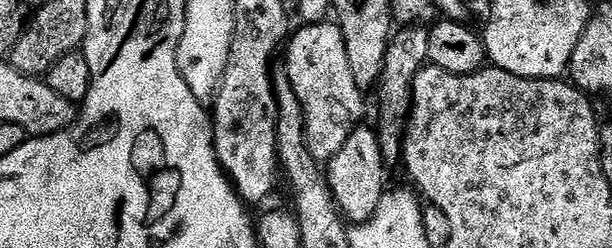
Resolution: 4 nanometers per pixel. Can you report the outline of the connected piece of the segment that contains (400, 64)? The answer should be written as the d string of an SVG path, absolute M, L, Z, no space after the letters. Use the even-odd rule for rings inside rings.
M417 25L401 27L388 40L388 52L384 58L384 69L380 74L380 116L374 122L374 130L385 160L399 160L404 149L404 134L408 131L408 119L412 115L412 86L414 77L422 68L429 66L430 37L428 27Z

